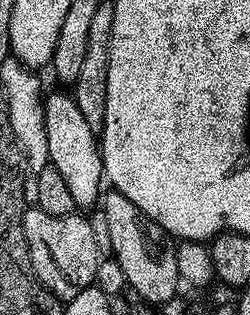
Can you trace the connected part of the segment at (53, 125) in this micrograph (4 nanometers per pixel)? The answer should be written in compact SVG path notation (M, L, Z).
M56 91L52 96L50 94L44 99L45 109L45 129L46 129L46 145L48 146L47 162L54 169L58 169L58 173L62 173L63 180L66 181L66 189L70 189L70 197L74 197L77 208L97 206L98 200L102 195L102 186L105 182L104 162L100 156L100 145L98 142L97 132L90 129L90 125L86 122L86 117L82 117L81 110L78 109L75 98L71 94L63 95L62 92Z

